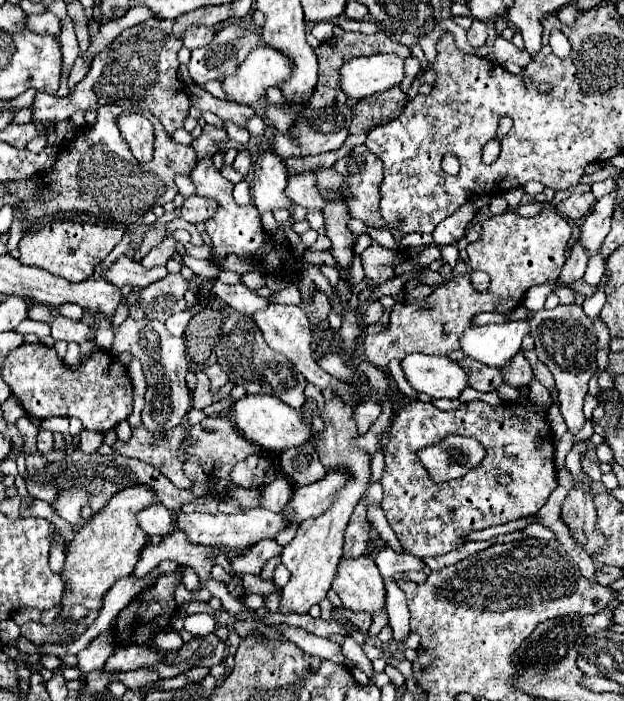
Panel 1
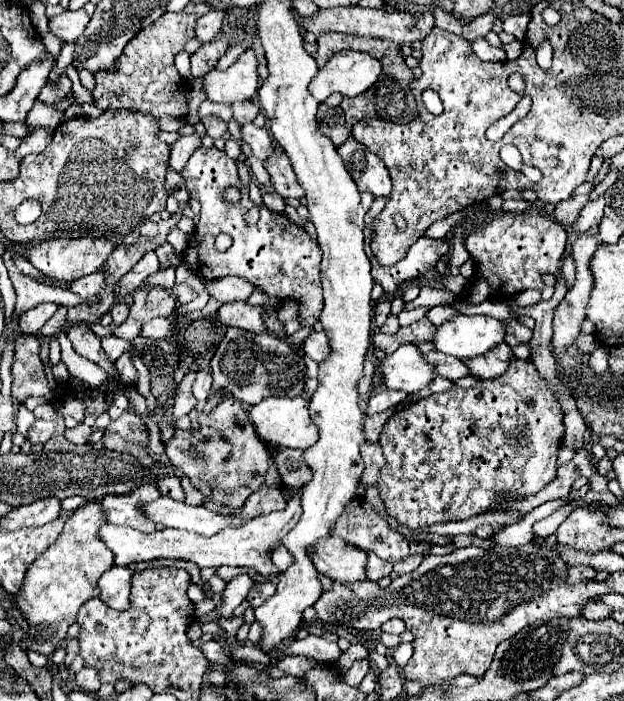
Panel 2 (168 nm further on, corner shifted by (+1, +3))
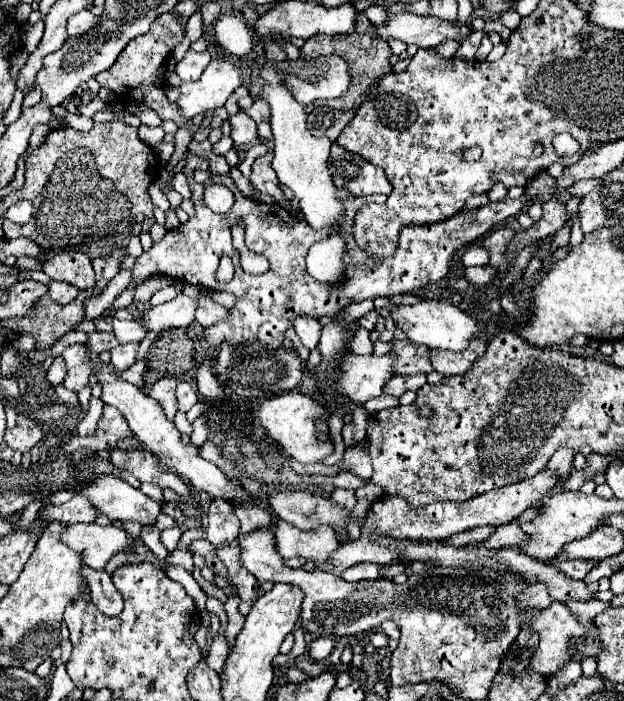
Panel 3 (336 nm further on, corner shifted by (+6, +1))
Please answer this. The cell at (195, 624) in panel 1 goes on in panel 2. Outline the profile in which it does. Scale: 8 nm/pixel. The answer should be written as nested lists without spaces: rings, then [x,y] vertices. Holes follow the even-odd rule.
[[[239,575],[239,577],[233,577],[225,591],[223,591],[223,605],[217,607],[215,612],[219,615],[223,615],[225,619],[229,619],[233,615],[233,611],[241,605],[241,601],[247,597],[249,589],[251,589],[253,581],[247,577],[247,575]]]

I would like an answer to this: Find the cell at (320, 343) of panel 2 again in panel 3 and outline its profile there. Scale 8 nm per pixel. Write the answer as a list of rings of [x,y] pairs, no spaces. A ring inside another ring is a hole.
[[[300,317],[294,321],[294,331],[296,335],[300,337],[302,345],[308,347],[310,351],[318,345],[320,341],[320,329],[322,325],[318,323],[318,319],[312,319],[312,317]]]

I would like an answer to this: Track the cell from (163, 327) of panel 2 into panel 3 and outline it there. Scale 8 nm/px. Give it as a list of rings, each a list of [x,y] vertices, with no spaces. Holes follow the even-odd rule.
[[[114,319],[114,335],[118,337],[120,343],[142,343],[142,339],[146,337],[148,329],[144,327],[144,323],[140,319],[132,319],[132,321],[120,321]]]

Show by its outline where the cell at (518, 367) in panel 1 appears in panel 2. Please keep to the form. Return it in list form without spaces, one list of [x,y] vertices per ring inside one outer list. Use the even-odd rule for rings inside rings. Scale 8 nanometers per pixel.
[[[499,343],[493,349],[489,349],[489,353],[481,355],[481,357],[463,359],[463,363],[469,367],[469,373],[473,377],[493,379],[493,377],[499,377],[501,373],[505,373],[511,357],[513,357],[511,347],[507,343]]]

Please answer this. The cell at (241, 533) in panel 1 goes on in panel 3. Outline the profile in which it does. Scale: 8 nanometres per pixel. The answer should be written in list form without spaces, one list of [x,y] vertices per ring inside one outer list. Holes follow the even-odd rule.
[[[114,475],[94,479],[78,493],[86,495],[92,505],[112,521],[136,521],[140,525],[154,525],[154,519],[164,511],[164,501],[148,499],[140,489],[134,489]]]

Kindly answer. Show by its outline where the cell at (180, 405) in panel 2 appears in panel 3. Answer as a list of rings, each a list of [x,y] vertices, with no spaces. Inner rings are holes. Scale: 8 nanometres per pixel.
[[[164,377],[154,383],[152,393],[150,393],[162,405],[170,421],[174,421],[174,415],[176,415],[176,385],[178,385],[176,377]]]

